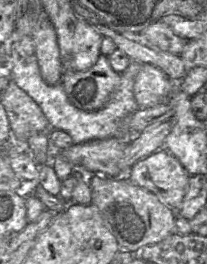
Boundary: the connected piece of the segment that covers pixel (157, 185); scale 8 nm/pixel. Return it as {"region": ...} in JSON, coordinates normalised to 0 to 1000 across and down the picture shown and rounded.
{"region":[[[802,564],[676,602],[604,663],[845,803],[874,784],[918,678],[865,606]]]}

